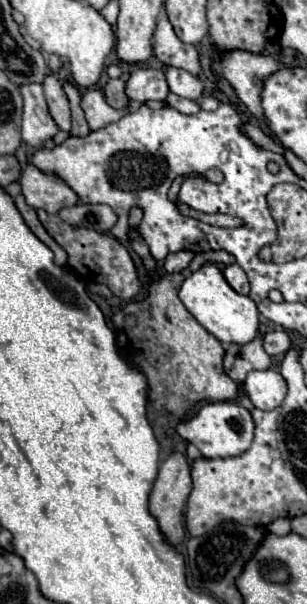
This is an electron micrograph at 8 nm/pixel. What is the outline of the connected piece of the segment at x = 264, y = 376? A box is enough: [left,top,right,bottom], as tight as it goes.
[244,368,286,409]

